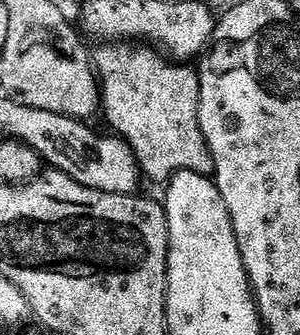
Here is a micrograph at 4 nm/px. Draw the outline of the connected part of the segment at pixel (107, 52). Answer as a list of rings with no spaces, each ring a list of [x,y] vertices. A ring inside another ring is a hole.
[[[107,41],[93,51],[93,66],[97,72],[99,81],[99,97],[101,100],[101,115],[107,118],[107,123],[112,132],[116,136],[122,137],[127,140],[127,144],[131,146],[131,151],[135,155],[135,160],[139,162],[139,170],[144,176],[147,175],[151,179],[156,179],[160,185],[166,184],[171,176],[176,171],[192,171],[198,175],[205,175],[208,177],[214,176],[215,162],[211,156],[211,150],[207,147],[205,137],[199,128],[199,73],[194,66],[180,65],[175,61],[168,61],[158,50],[152,49],[147,45],[136,45],[131,41]]]

